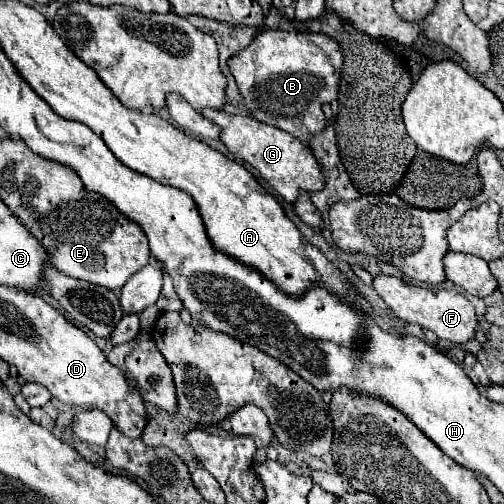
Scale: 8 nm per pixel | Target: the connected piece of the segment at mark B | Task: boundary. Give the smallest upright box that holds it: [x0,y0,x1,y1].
[229,29,341,145]

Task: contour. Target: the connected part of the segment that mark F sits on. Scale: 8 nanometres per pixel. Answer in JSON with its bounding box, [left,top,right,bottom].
[373,275,479,343]

